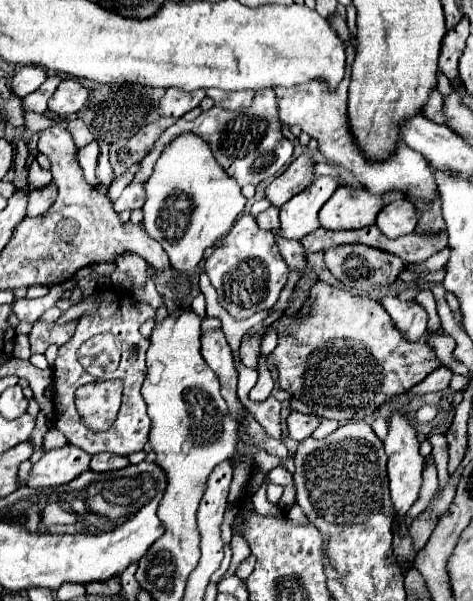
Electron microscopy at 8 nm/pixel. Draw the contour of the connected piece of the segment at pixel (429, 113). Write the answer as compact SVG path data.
M434 91L432 95L430 95L430 99L428 99L428 103L426 103L426 107L422 109L422 113L428 117L428 119L434 119L436 123L443 125L446 121L446 115L444 115L444 111L442 111L442 107L440 107L440 101L438 101L438 91Z

